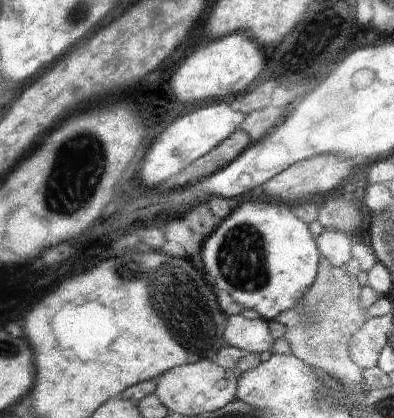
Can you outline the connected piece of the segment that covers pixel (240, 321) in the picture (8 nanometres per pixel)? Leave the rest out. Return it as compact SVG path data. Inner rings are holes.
M241 314L227 316L226 328L222 340L226 344L247 352L264 352L270 350L273 336L270 336L269 323L266 319L248 319Z

